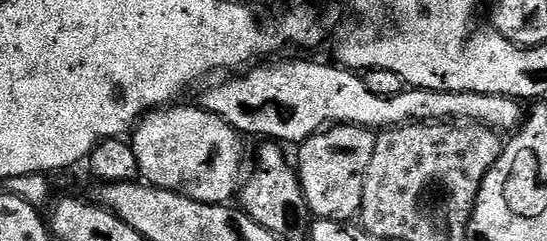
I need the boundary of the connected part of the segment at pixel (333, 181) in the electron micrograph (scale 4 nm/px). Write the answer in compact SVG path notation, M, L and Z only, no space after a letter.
M329 126L301 143L298 147L297 173L307 209L316 219L328 218L338 222L352 221L358 215L365 188L365 176L369 172L369 160L373 160L376 131L363 126Z

